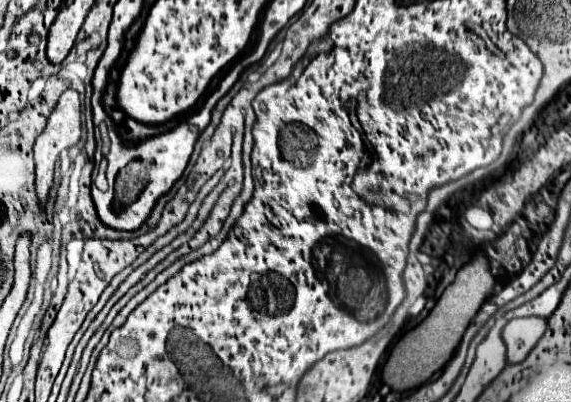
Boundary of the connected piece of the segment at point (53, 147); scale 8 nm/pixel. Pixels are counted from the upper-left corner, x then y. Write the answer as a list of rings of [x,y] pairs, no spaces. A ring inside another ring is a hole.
[[[68,88],[68,90],[60,96],[60,100],[58,100],[54,112],[52,112],[50,118],[48,118],[48,126],[46,126],[46,130],[38,136],[36,146],[34,146],[34,160],[36,160],[36,194],[38,194],[38,202],[40,202],[42,208],[46,206],[48,192],[50,192],[50,188],[52,188],[56,158],[58,158],[58,154],[60,154],[62,150],[74,146],[74,144],[80,140],[80,130],[82,130],[80,94],[78,94],[78,90]]]

